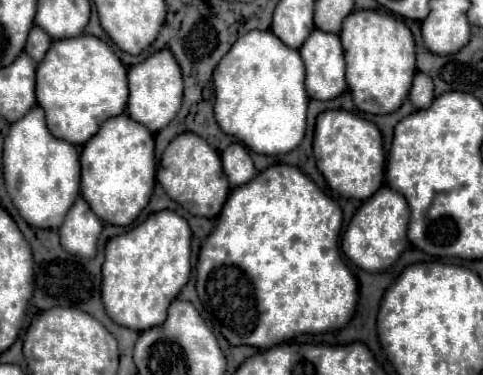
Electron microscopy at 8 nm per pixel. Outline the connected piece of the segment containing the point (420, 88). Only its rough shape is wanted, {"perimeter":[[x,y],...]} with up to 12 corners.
{"perimeter":[[415,75],[409,99],[415,109],[433,101],[433,81]]}

